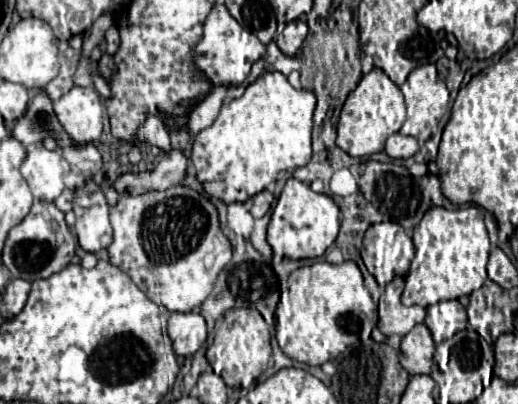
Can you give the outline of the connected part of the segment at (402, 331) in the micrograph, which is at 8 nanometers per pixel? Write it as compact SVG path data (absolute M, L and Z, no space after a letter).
M396 276L386 286L380 298L378 328L384 336L390 336L390 334L406 336L416 324L424 322L426 309L421 306L404 306L400 300L403 290L404 278Z

